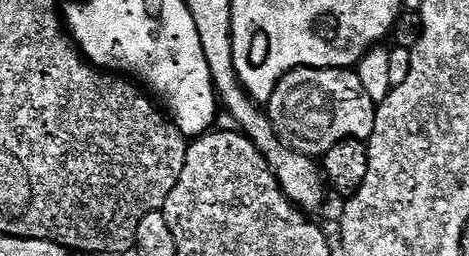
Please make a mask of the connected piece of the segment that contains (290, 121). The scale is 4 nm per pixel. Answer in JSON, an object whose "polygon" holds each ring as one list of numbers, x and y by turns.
{"polygon":[[305,68,294,69,279,79,276,91,268,102,268,116,283,145,302,153,305,157,318,159,342,140,369,142,372,127,376,123,375,108,376,103,370,98,368,91,364,91,364,83,360,83,354,69]]}

